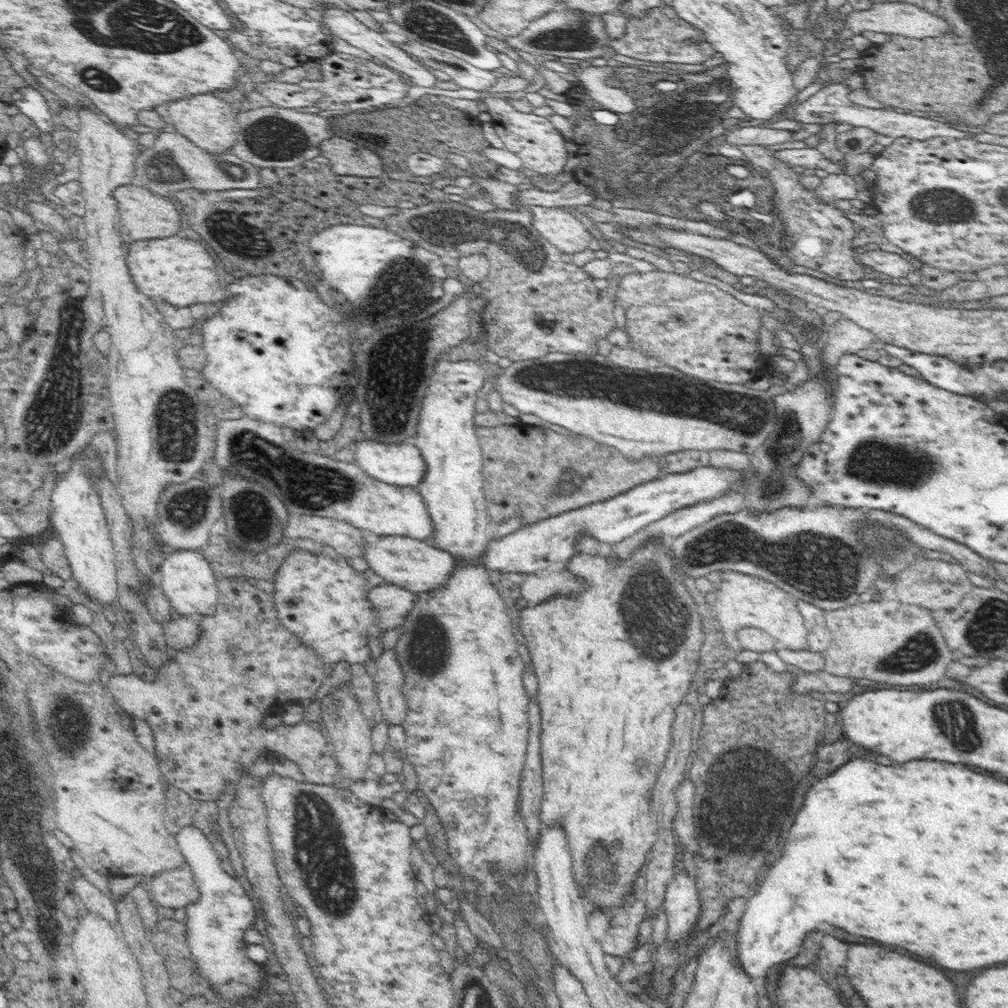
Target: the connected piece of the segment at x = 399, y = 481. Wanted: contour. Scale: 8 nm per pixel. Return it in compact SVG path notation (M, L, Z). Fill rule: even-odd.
M363 436L359 437L355 443L357 444L357 450L354 463L360 466L368 476L384 483L402 487L416 487L421 480L424 480L424 458L414 443L388 444L386 442L374 442Z

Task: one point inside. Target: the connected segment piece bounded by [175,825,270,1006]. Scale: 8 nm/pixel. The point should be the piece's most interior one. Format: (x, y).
(216, 925)

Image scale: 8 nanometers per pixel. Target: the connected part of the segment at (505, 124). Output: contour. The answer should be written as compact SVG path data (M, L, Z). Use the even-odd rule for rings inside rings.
M487 97L484 99L487 112L491 116L491 124L495 132L504 143L504 148L520 157L523 162L523 170L538 172L539 175L554 178L564 172L564 166L572 148L546 117L540 117L533 113L526 114L516 110L505 98Z

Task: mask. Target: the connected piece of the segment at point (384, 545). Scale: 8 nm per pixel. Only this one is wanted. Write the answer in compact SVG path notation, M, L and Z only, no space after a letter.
M379 536L359 544L360 556L367 560L369 568L380 575L385 583L406 588L417 594L424 594L432 588L444 586L450 574L458 568L458 561L452 553L432 547L428 541L401 536Z

